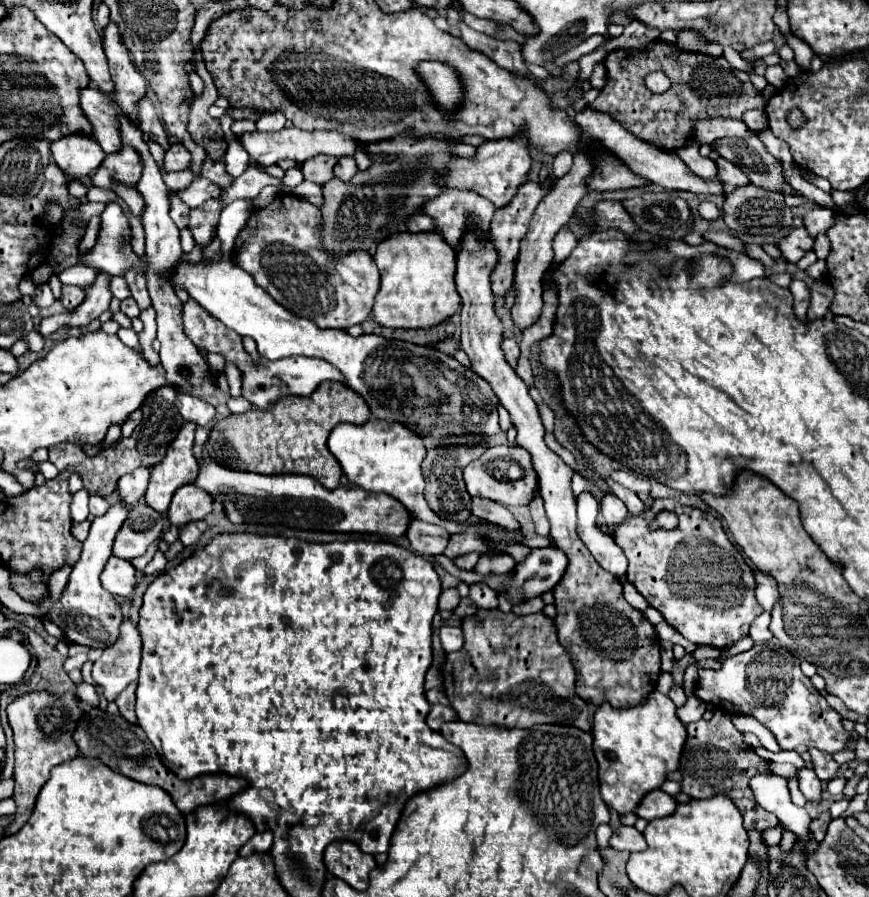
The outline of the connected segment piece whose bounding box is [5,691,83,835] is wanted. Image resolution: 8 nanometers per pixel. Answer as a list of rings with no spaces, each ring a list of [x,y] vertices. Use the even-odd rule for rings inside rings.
[[[33,691],[17,697],[9,707],[9,725],[13,727],[13,737],[15,737],[15,793],[13,799],[17,803],[17,813],[13,823],[7,827],[5,835],[17,833],[27,819],[33,813],[37,795],[45,781],[49,779],[49,773],[55,765],[61,765],[69,759],[75,759],[79,755],[75,741],[73,741],[73,731],[77,725],[77,719],[83,715],[79,709],[79,699],[71,693],[65,693],[61,697],[45,693],[45,691]]]

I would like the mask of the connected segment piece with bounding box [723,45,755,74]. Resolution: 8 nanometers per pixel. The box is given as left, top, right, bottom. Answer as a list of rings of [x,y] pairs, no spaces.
[[[730,45],[724,46],[724,57],[727,59],[733,69],[745,71],[749,74],[755,74],[754,66],[741,58],[740,54],[737,53]]]

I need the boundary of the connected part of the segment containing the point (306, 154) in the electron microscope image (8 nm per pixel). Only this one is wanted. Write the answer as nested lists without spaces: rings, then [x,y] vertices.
[[[297,127],[281,129],[275,133],[261,133],[261,131],[243,133],[237,139],[245,147],[249,157],[255,159],[255,163],[259,163],[263,167],[269,167],[285,157],[293,159],[295,163],[303,163],[305,159],[311,159],[311,155],[319,155],[319,153],[339,157],[339,155],[353,155],[353,151],[357,147],[365,149],[365,143],[359,143],[359,139],[347,139],[347,135],[339,135],[339,131],[303,131]]]

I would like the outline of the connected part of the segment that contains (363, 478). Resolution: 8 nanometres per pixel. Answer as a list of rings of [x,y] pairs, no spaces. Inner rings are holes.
[[[369,419],[367,423],[363,425],[351,425],[351,423],[341,423],[337,425],[331,435],[329,435],[329,441],[327,441],[327,447],[329,451],[335,455],[335,459],[341,463],[341,469],[343,473],[347,475],[347,479],[369,491],[369,493],[387,493],[391,495],[393,499],[397,499],[399,503],[405,505],[405,509],[415,517],[415,519],[421,519],[425,523],[432,523],[443,527],[449,534],[462,533],[465,530],[465,526],[455,521],[441,519],[438,515],[435,515],[429,507],[427,507],[427,501],[423,499],[423,473],[421,473],[421,463],[427,455],[427,449],[423,445],[423,439],[419,435],[415,435],[411,429],[403,427],[401,423],[379,423],[379,419]]]

